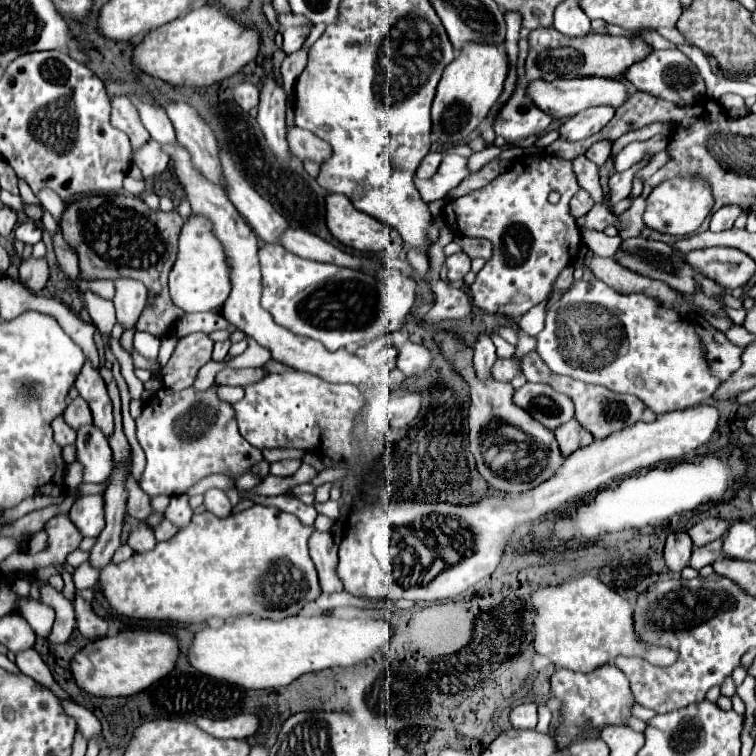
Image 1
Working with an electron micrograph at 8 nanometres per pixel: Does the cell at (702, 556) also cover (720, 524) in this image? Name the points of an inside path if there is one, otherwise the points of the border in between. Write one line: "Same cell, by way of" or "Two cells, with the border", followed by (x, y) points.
Two cells, with the border (694, 547), (698, 548), (707, 545), (712, 541), (723, 538)

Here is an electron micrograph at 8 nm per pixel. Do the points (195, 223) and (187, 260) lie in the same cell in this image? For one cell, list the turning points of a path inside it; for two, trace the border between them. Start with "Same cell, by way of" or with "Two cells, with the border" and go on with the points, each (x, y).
Same cell, by way of (189, 242)

